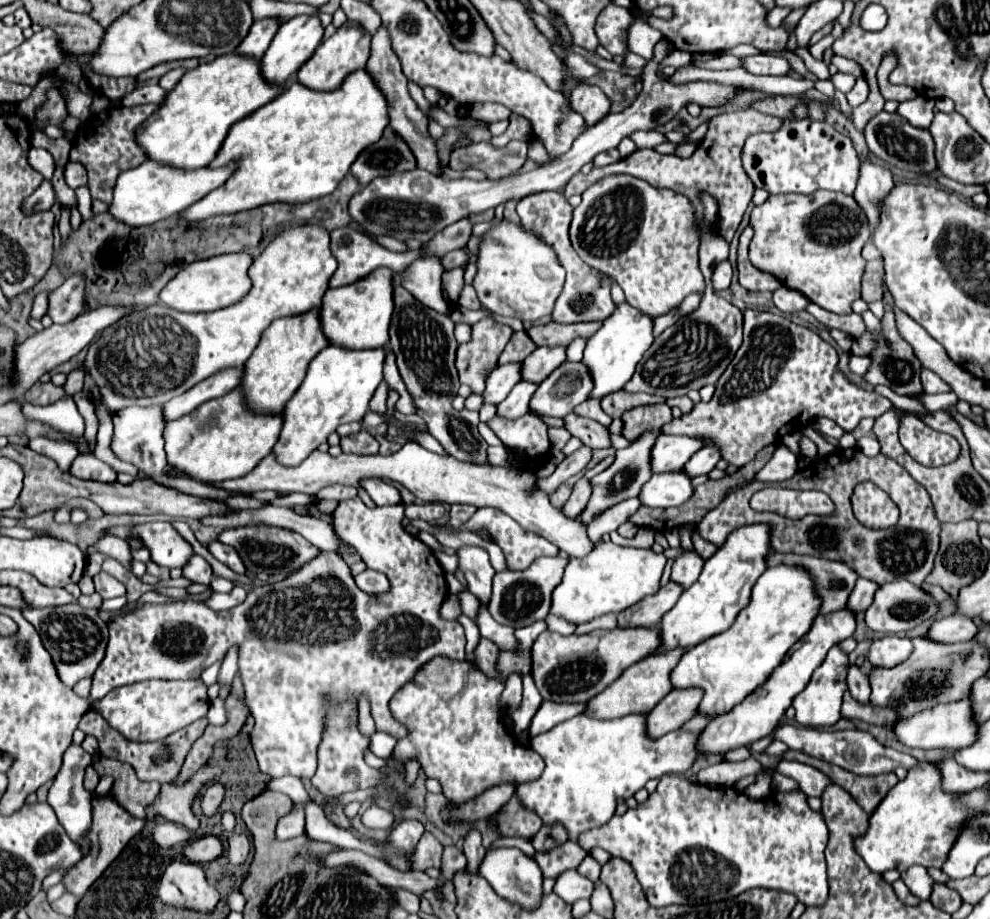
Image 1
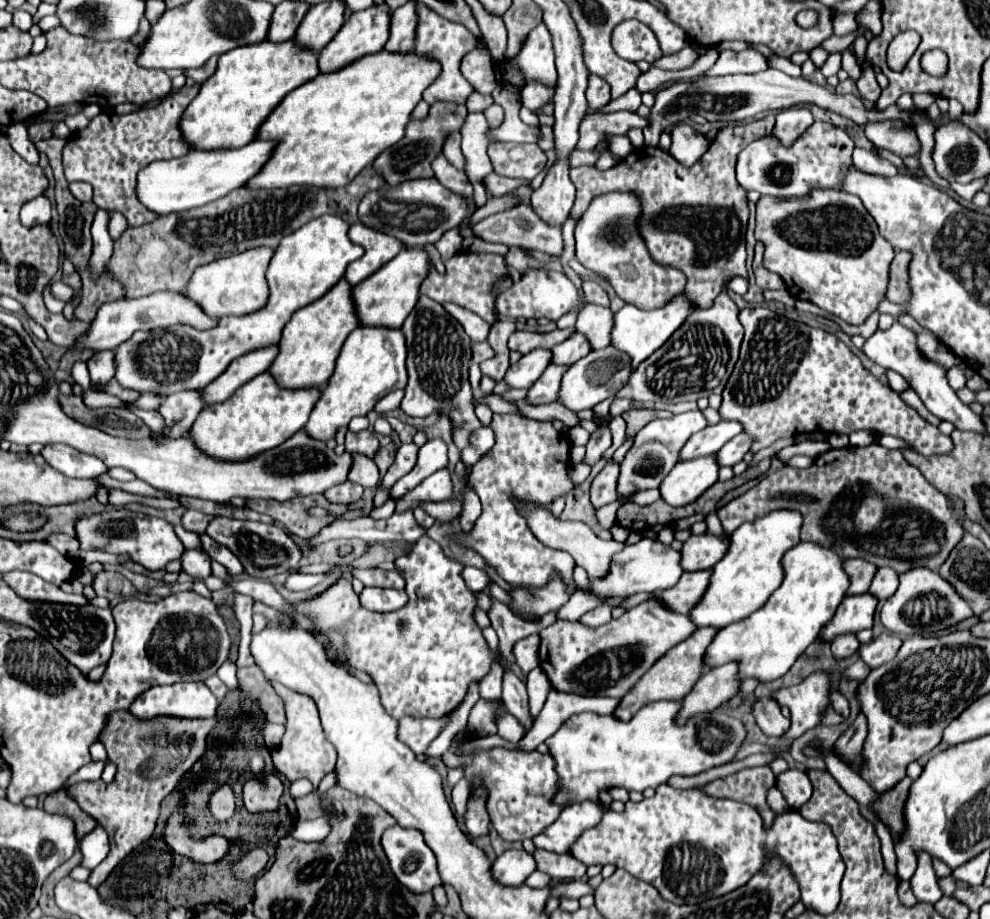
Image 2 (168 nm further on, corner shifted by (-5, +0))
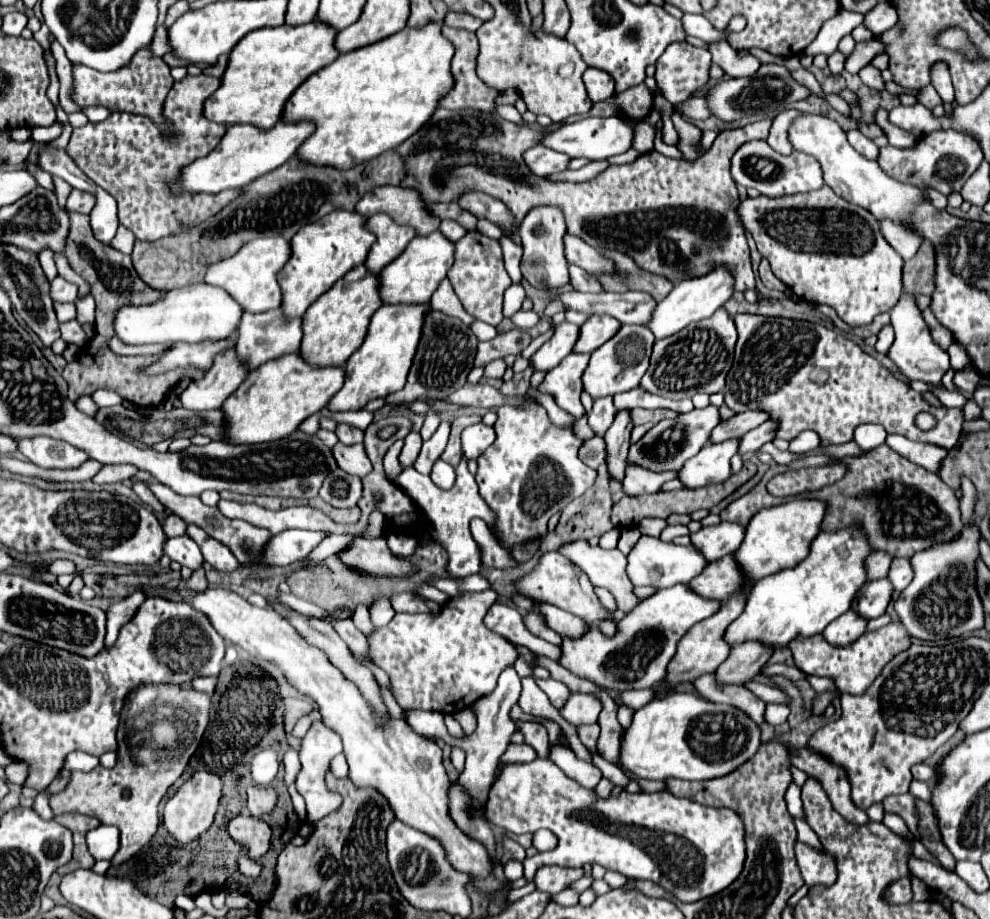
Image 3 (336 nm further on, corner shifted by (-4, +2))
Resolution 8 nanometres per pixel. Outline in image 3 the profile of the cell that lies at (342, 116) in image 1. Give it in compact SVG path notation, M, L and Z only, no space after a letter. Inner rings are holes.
M428 22L420 28L406 26L404 30L388 36L386 40L368 44L364 48L340 54L336 62L312 74L288 100L282 120L300 122L312 120L316 132L300 146L298 156L316 166L338 166L342 170L356 166L358 162L376 158L378 154L400 146L406 138L416 134L434 114L440 100L452 90L454 76L450 72L450 60L454 56L454 44L442 34L442 24Z

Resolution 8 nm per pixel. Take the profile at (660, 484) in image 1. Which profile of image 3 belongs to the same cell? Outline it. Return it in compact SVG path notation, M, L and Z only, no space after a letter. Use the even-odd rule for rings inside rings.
M730 438L718 444L706 444L680 470L680 480L686 488L700 488L706 484L720 484L730 478L730 458L738 452L740 440Z

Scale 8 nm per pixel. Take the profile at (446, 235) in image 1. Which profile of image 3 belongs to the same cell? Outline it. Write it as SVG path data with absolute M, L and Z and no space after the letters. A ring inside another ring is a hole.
M566 234L566 260L584 268L592 276L602 276L602 274L616 274L616 264L614 260L602 256L598 250L582 242L580 238L574 238L572 234Z

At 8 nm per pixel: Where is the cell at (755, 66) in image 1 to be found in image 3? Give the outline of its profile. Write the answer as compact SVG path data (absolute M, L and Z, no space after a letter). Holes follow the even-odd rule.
M726 40L710 42L710 44L708 44L708 50L710 50L710 54L712 54L712 62L718 64L728 76L744 78L744 76L754 74L754 72L760 68L758 58L754 58L754 56L738 58L738 52L736 52Z

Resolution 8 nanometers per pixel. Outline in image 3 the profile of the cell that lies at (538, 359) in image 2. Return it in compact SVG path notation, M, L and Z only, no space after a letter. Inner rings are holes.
M570 322L558 324L554 328L552 338L548 342L544 342L540 346L540 350L532 356L534 368L542 370L542 372L556 368L560 364L560 360L572 352L572 348L578 340L578 332L580 332L580 326L576 326L576 324L570 324Z

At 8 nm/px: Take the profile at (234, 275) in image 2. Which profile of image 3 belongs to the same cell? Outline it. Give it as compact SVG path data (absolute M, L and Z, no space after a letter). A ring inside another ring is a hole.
M254 238L254 242L246 242L234 256L216 262L206 272L204 282L224 288L234 300L244 306L246 312L266 312L274 310L282 304L282 290L278 286L276 274L290 258L290 242L286 238Z

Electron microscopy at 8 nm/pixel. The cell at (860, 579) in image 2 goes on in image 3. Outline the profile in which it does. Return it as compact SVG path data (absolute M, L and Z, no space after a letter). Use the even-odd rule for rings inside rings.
M874 552L870 554L868 562L866 562L866 568L868 568L868 574L870 574L870 580L878 580L878 578L884 578L890 570L890 564L892 564L892 556L888 552Z

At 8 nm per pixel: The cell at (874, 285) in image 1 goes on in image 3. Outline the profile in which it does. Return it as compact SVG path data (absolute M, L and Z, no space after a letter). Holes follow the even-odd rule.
M924 240L918 254L910 262L904 262L902 270L904 290L910 290L912 294L932 294L936 288L934 272L936 272L936 252L932 242Z

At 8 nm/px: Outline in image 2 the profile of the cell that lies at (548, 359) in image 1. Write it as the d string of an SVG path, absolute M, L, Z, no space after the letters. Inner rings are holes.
M577 334L577 336L571 336L567 338L565 342L557 344L553 350L551 350L551 364L557 364L557 366L571 366L575 360L587 356L589 352L589 342L585 340L583 334Z

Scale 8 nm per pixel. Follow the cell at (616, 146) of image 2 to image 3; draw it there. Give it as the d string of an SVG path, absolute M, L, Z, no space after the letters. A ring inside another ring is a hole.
M584 118L570 126L562 126L556 132L546 134L542 140L544 146L570 154L572 158L590 158L590 160L608 160L614 154L622 154L632 146L634 128L626 124L622 118Z

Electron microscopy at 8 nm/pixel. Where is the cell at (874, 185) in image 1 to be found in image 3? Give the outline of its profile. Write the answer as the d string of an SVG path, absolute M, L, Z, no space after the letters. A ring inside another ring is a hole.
M848 130L846 136L848 136L850 146L852 146L856 152L860 152L862 156L866 156L866 158L870 158L870 160L876 160L876 156L878 156L878 146L876 146L870 138L866 138L864 134L860 134L858 130Z

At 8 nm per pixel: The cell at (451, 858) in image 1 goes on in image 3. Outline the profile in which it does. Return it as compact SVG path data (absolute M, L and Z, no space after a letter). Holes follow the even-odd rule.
M510 860L510 862L504 866L504 874L506 874L506 878L508 878L510 882L512 882L512 880L522 878L522 874L524 874L522 864L520 864L520 862L516 862L516 860Z

